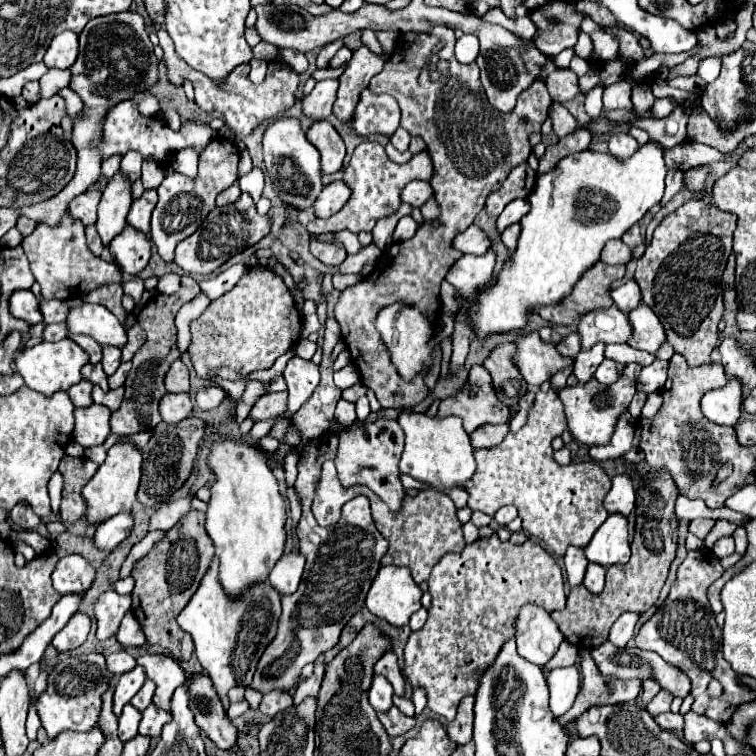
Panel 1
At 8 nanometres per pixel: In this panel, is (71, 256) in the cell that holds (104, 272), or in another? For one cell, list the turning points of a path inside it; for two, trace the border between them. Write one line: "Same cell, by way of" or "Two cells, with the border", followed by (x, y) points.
Same cell, by way of (85, 274)

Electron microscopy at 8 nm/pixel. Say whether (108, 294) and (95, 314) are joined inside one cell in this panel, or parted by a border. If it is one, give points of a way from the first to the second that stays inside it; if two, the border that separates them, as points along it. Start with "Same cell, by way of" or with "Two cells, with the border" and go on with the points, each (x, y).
Two cells, with the border (85, 302), (104, 305), (105, 307), (107, 307), (107, 309), (110, 309), (116, 316), (118, 316), (118, 318), (123, 322)

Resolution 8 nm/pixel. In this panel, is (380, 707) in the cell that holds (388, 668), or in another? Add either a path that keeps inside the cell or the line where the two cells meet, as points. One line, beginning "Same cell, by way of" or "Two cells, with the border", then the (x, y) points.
Two cells, with the border (374, 674), (383, 676), (385, 677), (385, 679), (387, 679), (387, 681), (389, 681), (389, 683), (392, 685), (392, 688), (394, 689), (394, 696)

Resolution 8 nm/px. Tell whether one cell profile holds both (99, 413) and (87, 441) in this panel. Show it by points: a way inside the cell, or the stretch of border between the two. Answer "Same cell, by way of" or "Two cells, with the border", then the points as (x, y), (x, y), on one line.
Same cell, by way of (91, 427)

